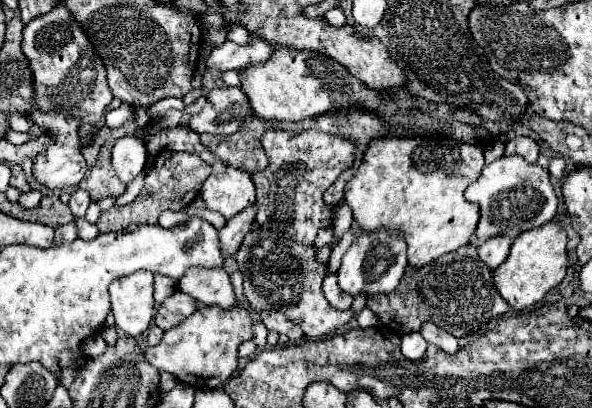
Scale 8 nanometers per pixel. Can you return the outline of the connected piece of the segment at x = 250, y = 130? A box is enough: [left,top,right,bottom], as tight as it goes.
[208,115,274,175]

